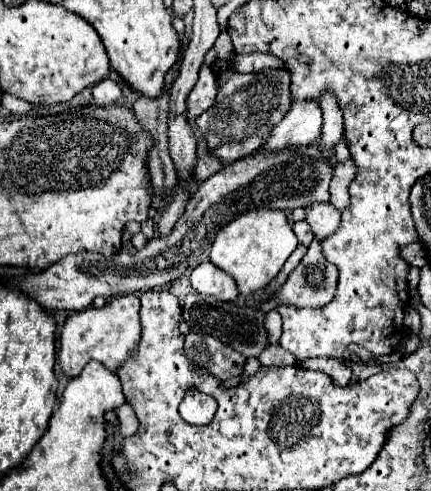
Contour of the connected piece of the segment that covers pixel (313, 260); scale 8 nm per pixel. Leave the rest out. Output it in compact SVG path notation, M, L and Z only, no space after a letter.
M313 239L313 243L309 245L309 251L307 255L301 259L301 263L289 273L287 281L283 283L283 287L271 295L269 301L263 303L263 311L269 311L269 309L277 309L281 305L289 305L289 307L325 307L333 301L335 297L335 289L337 289L337 269L333 263L329 263L325 257L323 257L323 251L321 251L321 241L319 239Z

